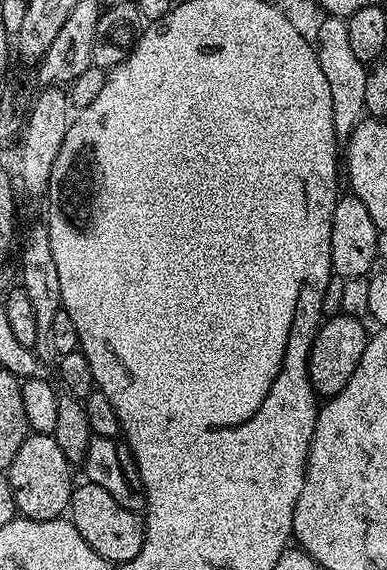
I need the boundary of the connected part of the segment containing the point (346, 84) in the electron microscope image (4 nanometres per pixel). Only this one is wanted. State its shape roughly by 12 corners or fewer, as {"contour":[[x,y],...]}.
{"contour":[[326,16],[313,46],[328,80],[336,139],[364,118],[366,64],[346,20]]}

